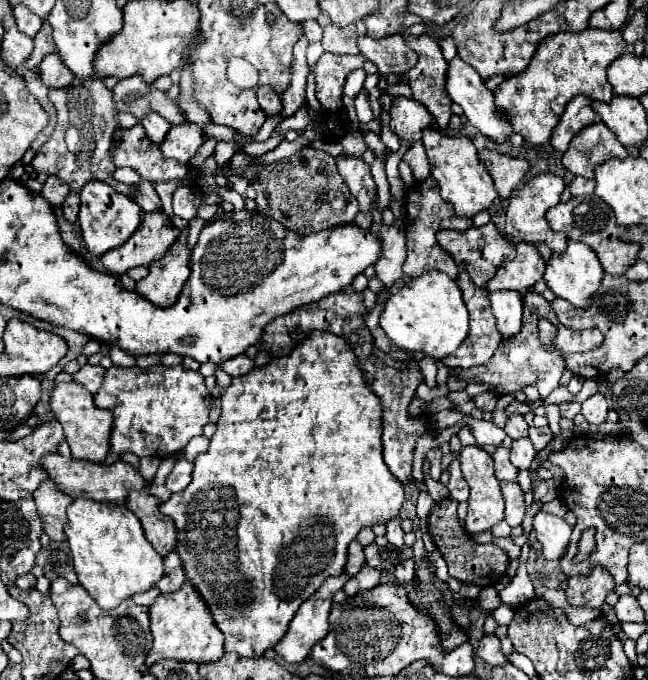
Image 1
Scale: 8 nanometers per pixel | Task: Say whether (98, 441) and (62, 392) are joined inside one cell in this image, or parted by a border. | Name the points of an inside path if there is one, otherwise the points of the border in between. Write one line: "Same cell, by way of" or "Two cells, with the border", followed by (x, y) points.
Same cell, by way of (79, 417)

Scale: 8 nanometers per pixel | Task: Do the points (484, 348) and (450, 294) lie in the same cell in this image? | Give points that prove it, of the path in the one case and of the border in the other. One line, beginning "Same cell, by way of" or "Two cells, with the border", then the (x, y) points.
Two cells, with the border (442, 360), (459, 348), (459, 345), (463, 343), (465, 337), (469, 334), (470, 329), (469, 312), (463, 301), (462, 291), (457, 285), (456, 279)

